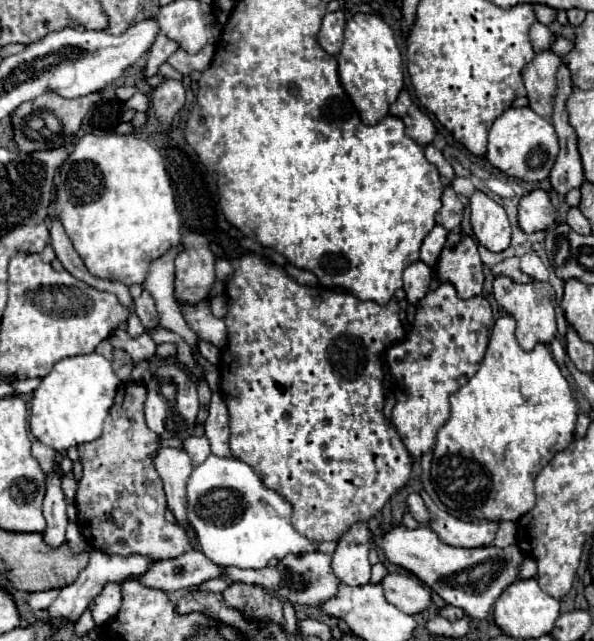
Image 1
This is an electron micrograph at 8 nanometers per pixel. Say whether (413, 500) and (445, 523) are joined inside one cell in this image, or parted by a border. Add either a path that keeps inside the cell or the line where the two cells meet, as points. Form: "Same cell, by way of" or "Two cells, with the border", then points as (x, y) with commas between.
Two cells, with the border (419, 494), (420, 497), (422, 497), (425, 505), (427, 506), (427, 509), (429, 510), (430, 521), (428, 526)

